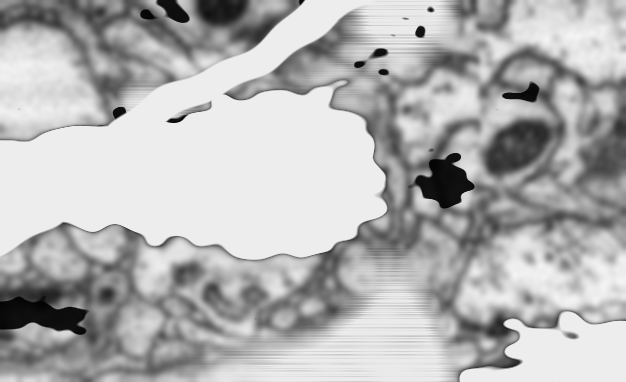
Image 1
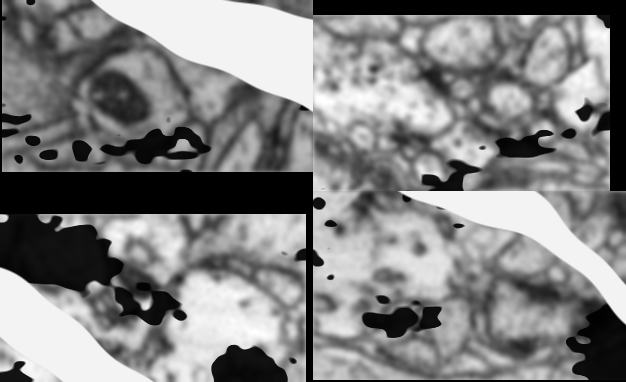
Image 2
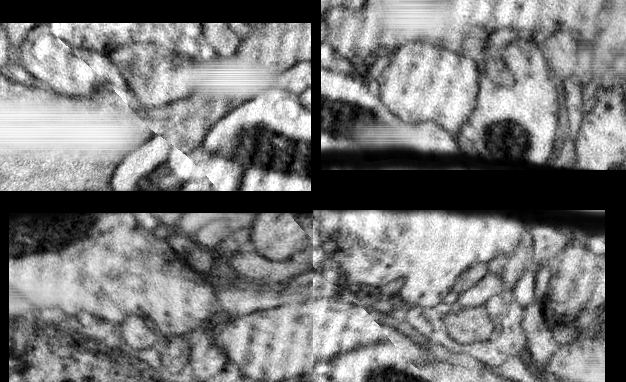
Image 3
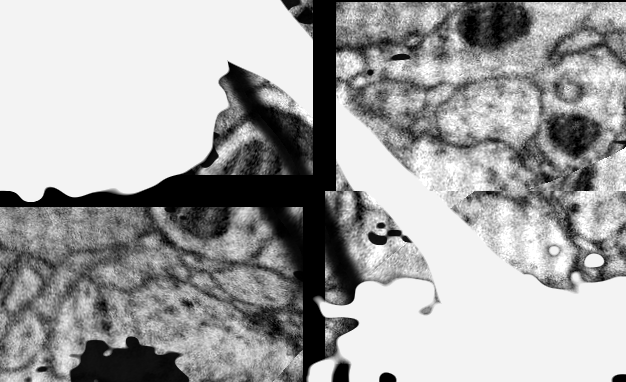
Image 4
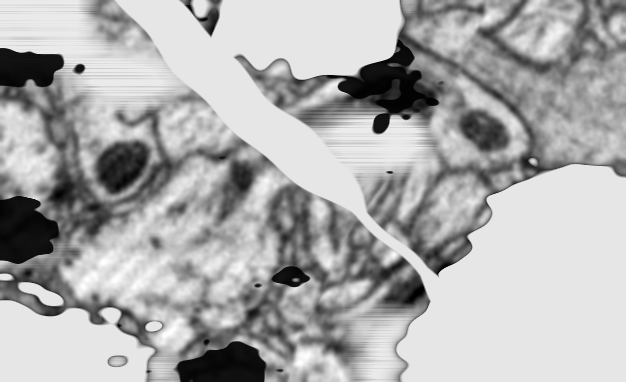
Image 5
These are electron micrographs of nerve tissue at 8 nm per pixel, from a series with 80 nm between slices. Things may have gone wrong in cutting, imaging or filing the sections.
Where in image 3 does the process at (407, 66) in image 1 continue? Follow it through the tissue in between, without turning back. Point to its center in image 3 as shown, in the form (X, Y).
(301, 76)

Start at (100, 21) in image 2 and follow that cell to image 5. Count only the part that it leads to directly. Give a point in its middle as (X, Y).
(553, 15)

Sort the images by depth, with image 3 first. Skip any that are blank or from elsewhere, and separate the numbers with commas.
3, 5, 4, 2, 1

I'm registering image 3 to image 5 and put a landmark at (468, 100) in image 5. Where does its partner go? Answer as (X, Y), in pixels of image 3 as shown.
(169, 157)

